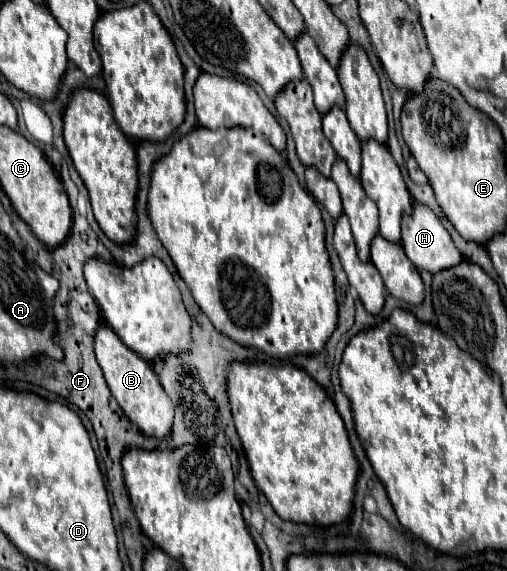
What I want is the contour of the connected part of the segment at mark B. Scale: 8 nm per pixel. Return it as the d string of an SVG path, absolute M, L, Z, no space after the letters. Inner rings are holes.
M101 325L95 333L95 355L105 373L105 381L113 397L117 399L119 407L129 417L129 421L135 423L149 437L157 437L157 439L167 437L173 425L173 405L167 393L163 391L159 377L153 371L153 365L141 359L131 349L127 349L127 345L117 337L117 333L107 325Z

